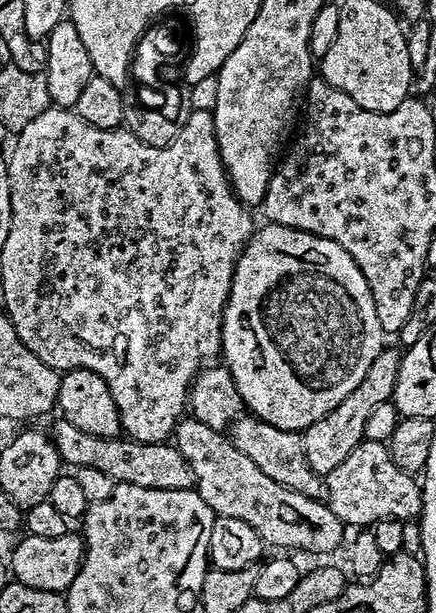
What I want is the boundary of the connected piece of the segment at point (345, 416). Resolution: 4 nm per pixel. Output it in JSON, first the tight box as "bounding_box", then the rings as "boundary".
{"bounding_box":[302,348,402,476],"boundary":[[[383,348],[376,356],[376,360],[372,360],[372,368],[368,368],[364,376],[358,380],[356,388],[352,388],[352,392],[348,392],[348,396],[344,396],[344,400],[340,400],[340,404],[332,408],[332,412],[328,412],[328,416],[320,416],[320,420],[313,422],[304,431],[302,448],[312,472],[319,476],[332,472],[332,468],[336,468],[348,456],[348,452],[352,452],[352,448],[362,443],[364,423],[368,420],[369,413],[380,404],[393,399],[396,376],[400,372],[401,363],[402,354],[399,351]]]}

